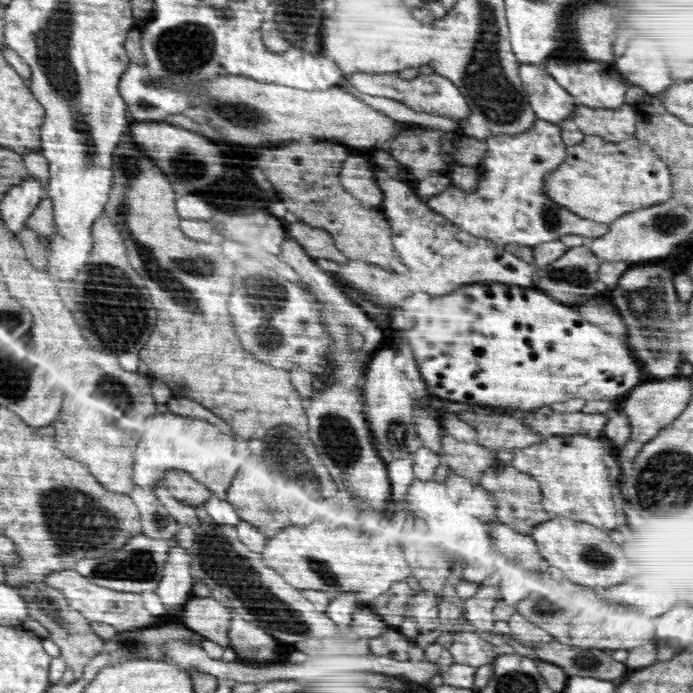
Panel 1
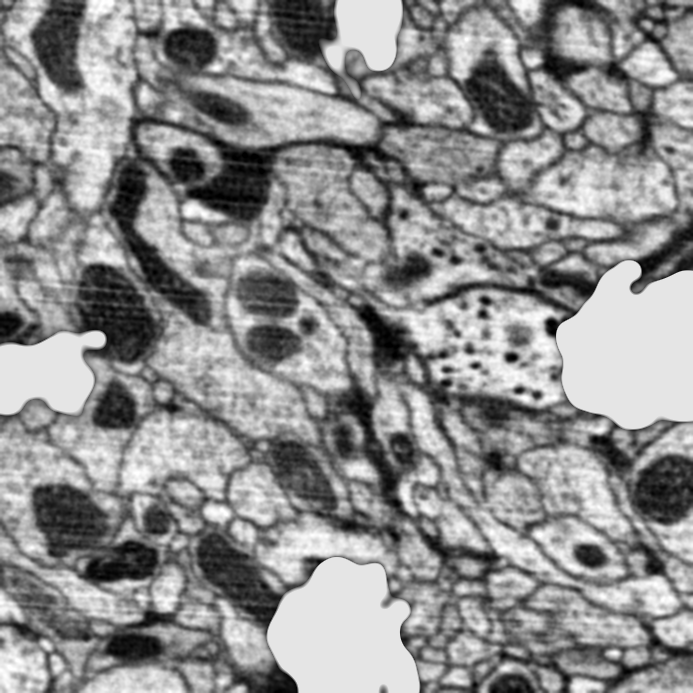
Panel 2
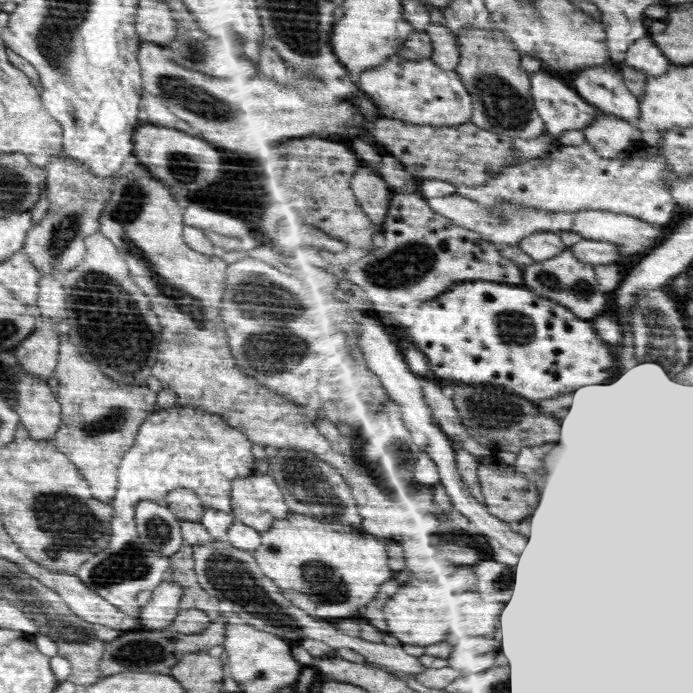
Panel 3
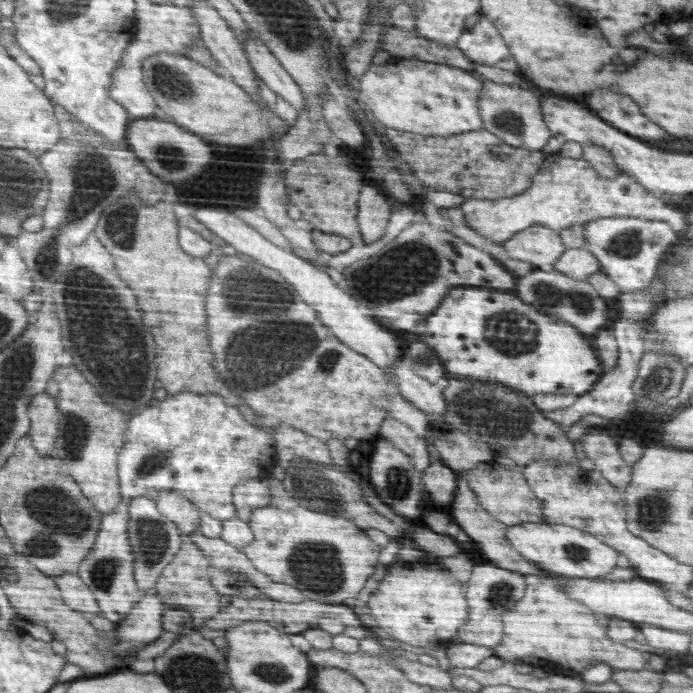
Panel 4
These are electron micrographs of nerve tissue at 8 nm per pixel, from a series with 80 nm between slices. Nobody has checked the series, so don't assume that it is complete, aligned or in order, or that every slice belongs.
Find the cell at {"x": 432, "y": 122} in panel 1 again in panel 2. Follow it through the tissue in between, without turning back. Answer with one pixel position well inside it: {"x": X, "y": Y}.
{"x": 300, "y": 2}

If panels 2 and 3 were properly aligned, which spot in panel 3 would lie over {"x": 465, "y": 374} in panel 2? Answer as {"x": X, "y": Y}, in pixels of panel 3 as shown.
{"x": 463, "y": 369}

